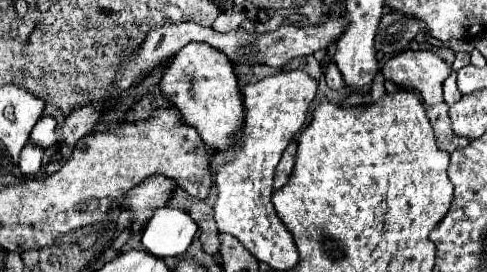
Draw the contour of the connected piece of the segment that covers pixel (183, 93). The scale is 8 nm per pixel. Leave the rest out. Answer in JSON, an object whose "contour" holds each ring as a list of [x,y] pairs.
{"contour":[[[187,43],[169,59],[159,87],[161,93],[167,95],[167,101],[179,109],[181,119],[197,129],[207,147],[219,151],[233,143],[233,133],[243,121],[243,97],[237,89],[233,63],[227,55],[207,43]]]}

